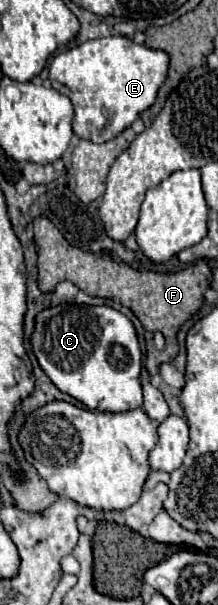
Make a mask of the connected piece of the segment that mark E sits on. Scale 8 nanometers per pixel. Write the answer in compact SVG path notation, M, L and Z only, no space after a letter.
M108 36L58 52L48 70L52 88L68 96L74 104L74 134L102 144L128 128L140 112L154 104L168 72L168 54L140 46L126 36Z

